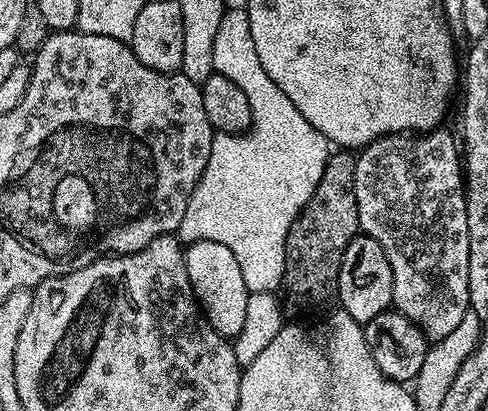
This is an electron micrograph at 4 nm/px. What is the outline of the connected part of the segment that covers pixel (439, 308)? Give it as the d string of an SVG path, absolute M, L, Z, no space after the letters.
M438 126L431 132L406 134L390 132L372 140L356 153L355 202L359 210L359 229L375 238L391 262L393 279L392 307L403 313L430 341L447 337L469 307L469 231L467 206L463 187L463 160L459 155L459 140Z

